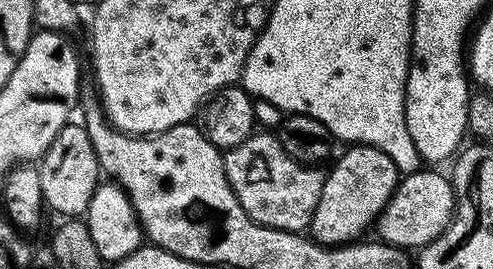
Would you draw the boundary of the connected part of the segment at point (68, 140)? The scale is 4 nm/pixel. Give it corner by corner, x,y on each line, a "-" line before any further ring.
70,123
55,135
51,147
47,147
44,157
40,158
43,199
50,210
62,213
62,218
80,218
88,214
89,204
103,177
95,147
91,147
91,135
87,135
84,124

